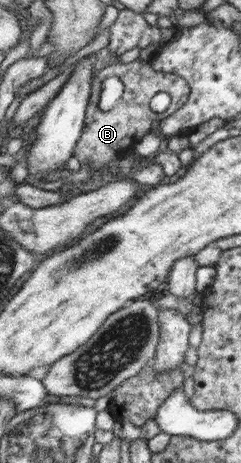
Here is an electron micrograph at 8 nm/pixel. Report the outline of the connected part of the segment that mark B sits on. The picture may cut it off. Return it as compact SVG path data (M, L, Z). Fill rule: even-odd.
M138 58L133 61L114 61L110 66L106 66L100 70L96 77L92 80L92 90L85 114L84 128L79 139L75 154L81 164L88 164L94 170L100 170L102 166L106 166L108 162L116 160L122 156L122 152L126 152L128 148L132 148L134 140L140 140L144 134L148 134L152 130L152 122L154 120L161 121L168 118L168 114L174 114L178 108L188 100L190 89L186 80L174 73L167 73L154 69L150 62L146 62L144 58ZM116 76L124 85L124 92L116 104L116 106L108 112L102 112L99 108L100 91L102 83L106 78ZM158 92L168 92L171 97L169 111L164 113L156 113L150 109L150 100ZM138 134L138 138L136 138Z

